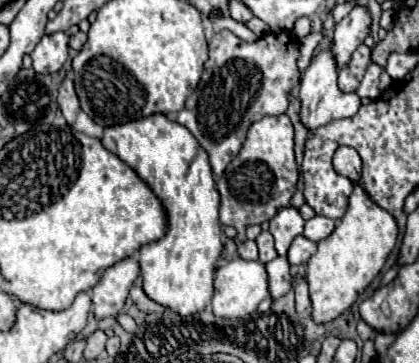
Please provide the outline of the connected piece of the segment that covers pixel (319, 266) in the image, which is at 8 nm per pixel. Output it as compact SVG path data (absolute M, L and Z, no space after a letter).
M355 184L345 216L337 222L331 236L319 242L317 254L307 264L307 284L311 296L311 318L317 324L331 322L347 312L363 290L373 282L387 262L389 252L397 240L397 224L393 216L369 200L365 190Z

